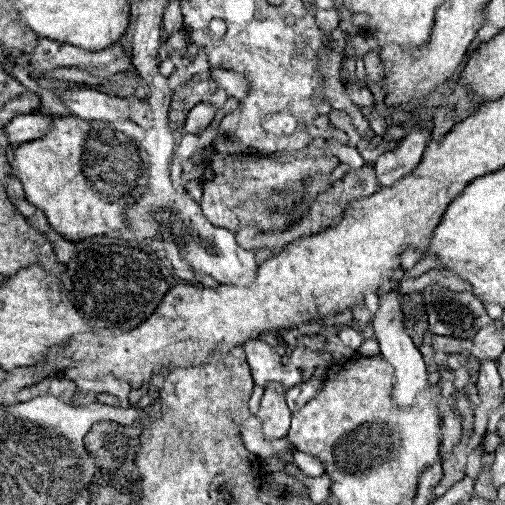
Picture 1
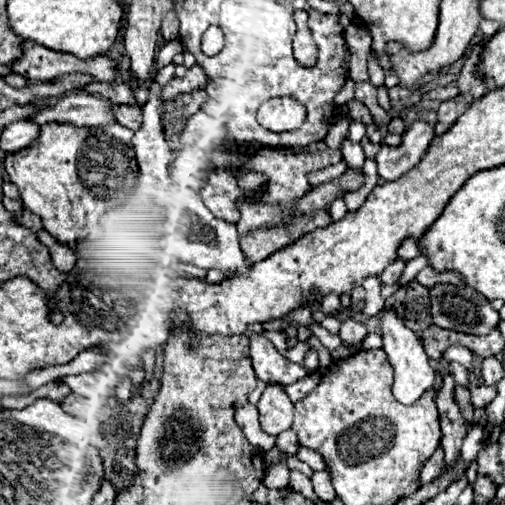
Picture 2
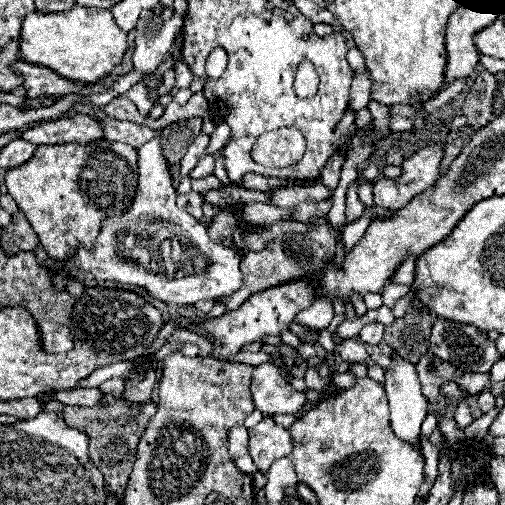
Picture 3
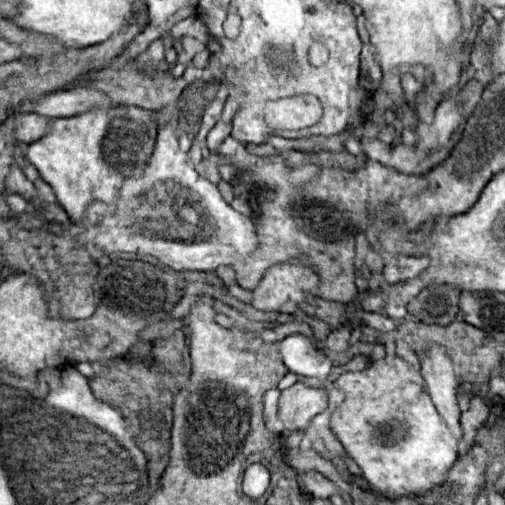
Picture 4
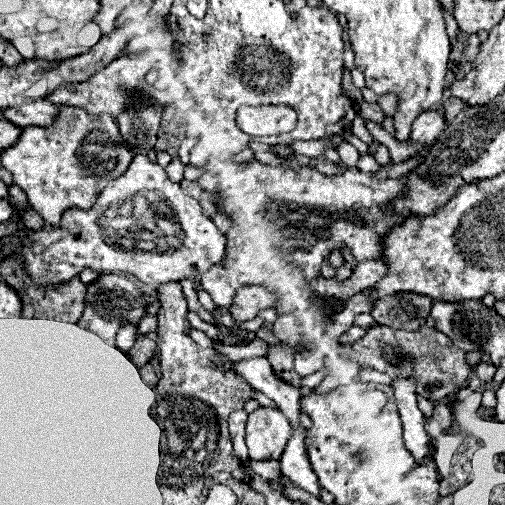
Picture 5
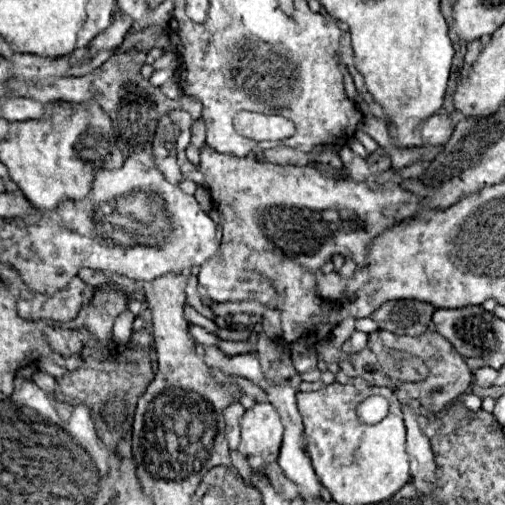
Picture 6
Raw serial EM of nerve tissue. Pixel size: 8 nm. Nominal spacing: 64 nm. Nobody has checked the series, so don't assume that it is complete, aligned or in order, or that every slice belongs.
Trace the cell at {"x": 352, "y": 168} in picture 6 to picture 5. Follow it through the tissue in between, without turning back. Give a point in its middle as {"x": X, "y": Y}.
{"x": 367, "y": 164}

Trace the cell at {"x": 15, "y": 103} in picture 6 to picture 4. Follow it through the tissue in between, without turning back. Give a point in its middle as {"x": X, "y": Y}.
{"x": 72, "y": 102}

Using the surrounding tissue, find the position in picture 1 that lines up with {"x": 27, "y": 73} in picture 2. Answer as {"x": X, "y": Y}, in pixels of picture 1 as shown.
{"x": 30, "y": 66}

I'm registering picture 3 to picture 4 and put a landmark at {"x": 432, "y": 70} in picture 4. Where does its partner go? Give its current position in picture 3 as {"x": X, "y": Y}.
{"x": 423, "y": 114}

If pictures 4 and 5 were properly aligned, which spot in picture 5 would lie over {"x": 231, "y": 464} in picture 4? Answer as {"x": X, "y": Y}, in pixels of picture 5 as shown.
{"x": 195, "y": 480}

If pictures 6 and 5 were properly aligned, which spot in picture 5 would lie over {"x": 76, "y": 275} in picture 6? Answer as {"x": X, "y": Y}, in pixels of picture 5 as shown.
{"x": 79, "y": 280}

